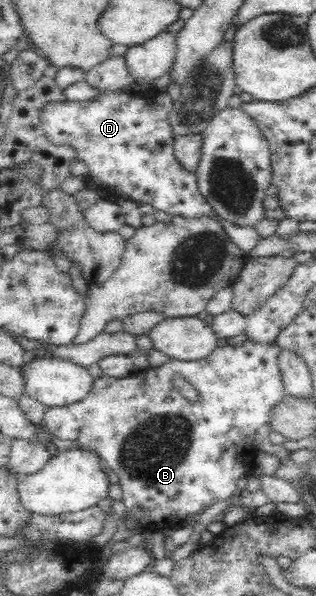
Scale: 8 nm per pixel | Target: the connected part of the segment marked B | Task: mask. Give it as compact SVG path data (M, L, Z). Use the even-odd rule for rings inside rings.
M248 339L242 345L227 344L223 347L217 347L210 355L207 355L204 359L198 359L198 361L182 361L169 358L162 365L146 368L128 377L110 377L103 372L98 379L94 379L94 387L84 399L72 405L47 408L43 415L42 427L45 432L59 439L64 439L64 441L72 441L81 449L96 451L103 458L103 461L120 480L119 485L123 492L122 502L126 507L128 520L137 521L143 530L167 531L172 527L172 523L176 523L176 519L184 521L185 518L212 507L218 501L231 499L234 491L238 489L240 477L246 475L252 469L254 458L258 454L258 449L254 444L256 431L270 419L271 409L285 394L285 386L277 366L279 349L277 340L256 342ZM176 373L180 373L196 389L198 397L196 397L194 403L183 397L172 383L172 377Z

